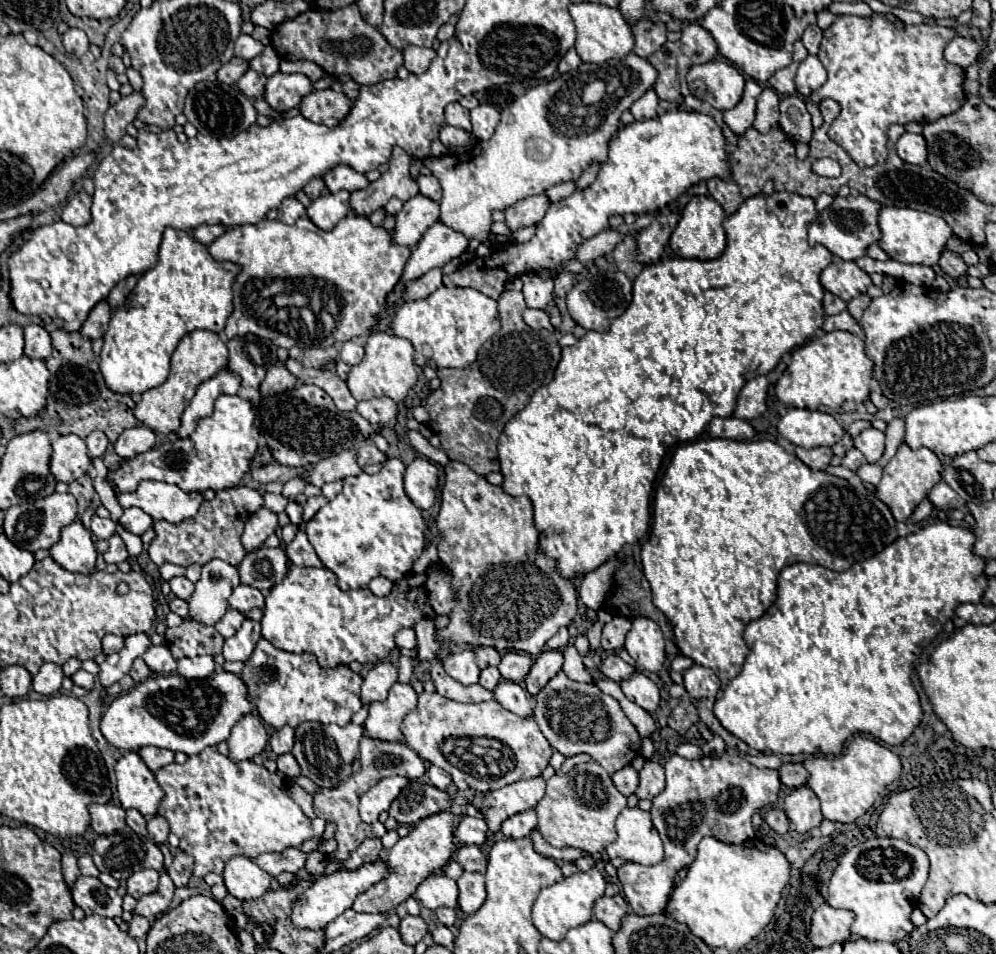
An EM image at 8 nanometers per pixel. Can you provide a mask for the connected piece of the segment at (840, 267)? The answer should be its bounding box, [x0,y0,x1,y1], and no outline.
[820,260,872,302]

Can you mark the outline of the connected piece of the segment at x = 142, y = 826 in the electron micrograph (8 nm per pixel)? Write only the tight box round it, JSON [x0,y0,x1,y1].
[126,810,148,836]

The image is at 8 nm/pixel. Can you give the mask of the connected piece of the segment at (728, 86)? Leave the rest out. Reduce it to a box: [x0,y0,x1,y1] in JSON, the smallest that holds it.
[688,60,744,110]

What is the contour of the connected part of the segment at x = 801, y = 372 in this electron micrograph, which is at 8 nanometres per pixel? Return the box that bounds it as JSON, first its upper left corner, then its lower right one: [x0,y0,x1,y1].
[776,330,874,416]

